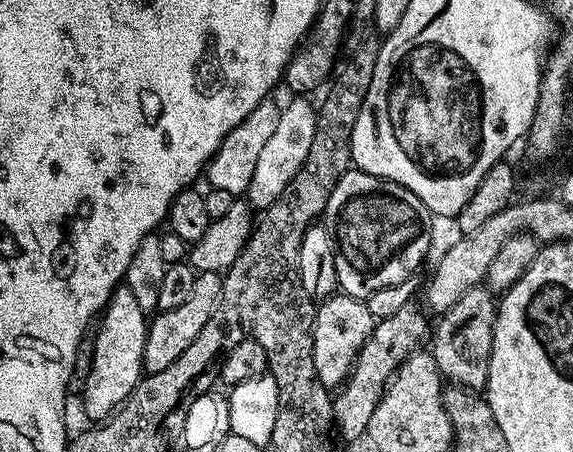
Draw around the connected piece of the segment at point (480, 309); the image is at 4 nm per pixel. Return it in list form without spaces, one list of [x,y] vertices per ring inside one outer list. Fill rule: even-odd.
[[[485,284],[472,291],[464,291],[456,303],[446,313],[437,318],[432,329],[432,352],[438,370],[447,382],[463,389],[485,390],[488,383],[488,367],[492,355],[492,335],[494,334],[494,314],[496,297]]]

